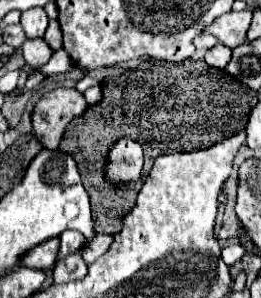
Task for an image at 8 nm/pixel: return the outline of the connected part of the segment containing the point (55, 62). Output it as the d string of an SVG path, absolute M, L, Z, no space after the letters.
M59 49L54 51L49 62L43 67L39 68L38 71L48 77L54 74L68 72L72 68L73 65L70 63L68 54L63 49Z

